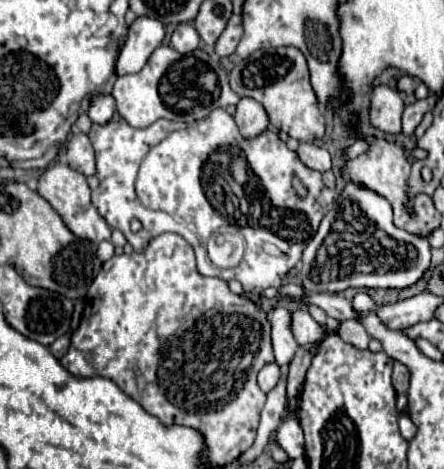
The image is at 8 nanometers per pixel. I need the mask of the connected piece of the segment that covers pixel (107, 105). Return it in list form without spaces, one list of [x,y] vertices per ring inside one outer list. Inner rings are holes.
[[[111,94],[109,95],[95,95],[93,101],[91,101],[91,107],[87,111],[89,119],[93,123],[99,123],[99,125],[105,125],[113,113],[115,113],[115,100]]]

